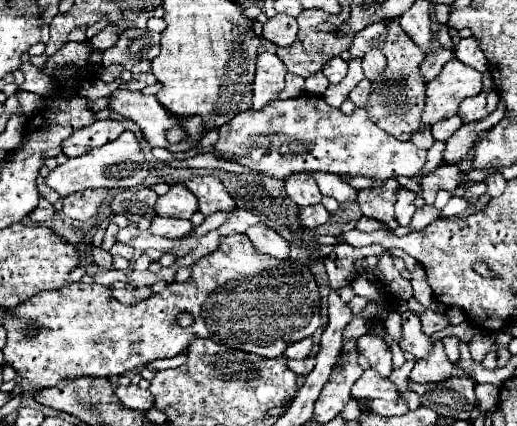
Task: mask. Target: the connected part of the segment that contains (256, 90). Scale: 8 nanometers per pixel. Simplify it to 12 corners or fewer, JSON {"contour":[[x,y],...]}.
{"contour":[[260,53],[252,109],[278,99],[286,67],[274,53]]}

